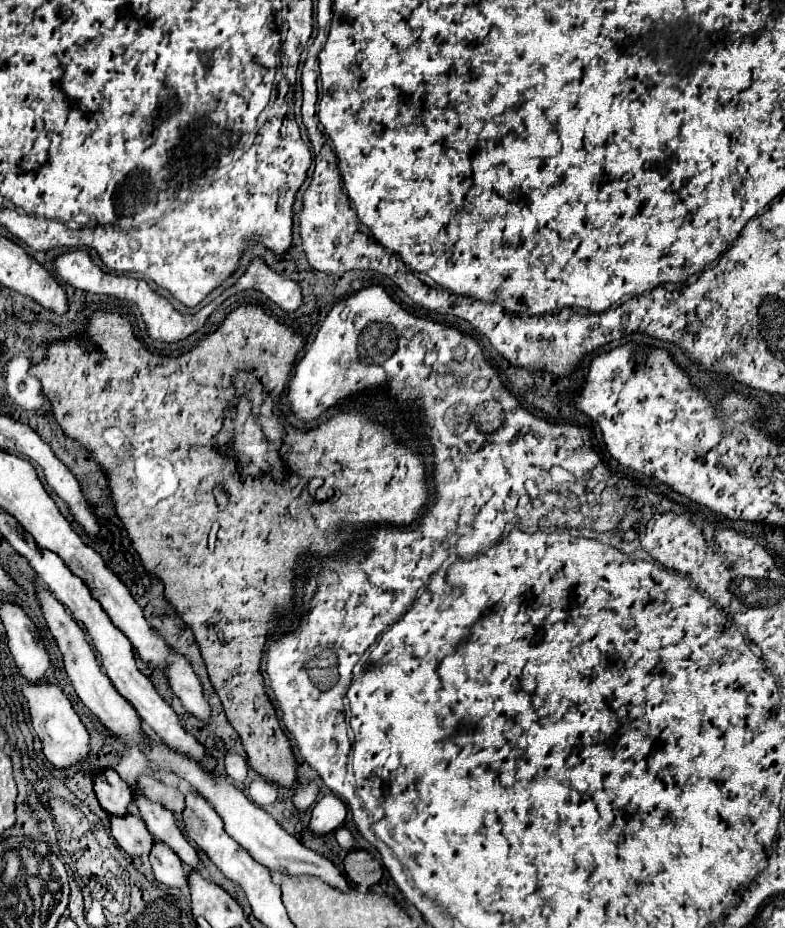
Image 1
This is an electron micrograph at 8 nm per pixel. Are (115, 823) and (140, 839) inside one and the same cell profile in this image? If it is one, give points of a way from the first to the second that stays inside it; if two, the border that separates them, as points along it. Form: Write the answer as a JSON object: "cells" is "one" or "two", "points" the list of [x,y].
{"cells":"one","points":[[129,826]]}

